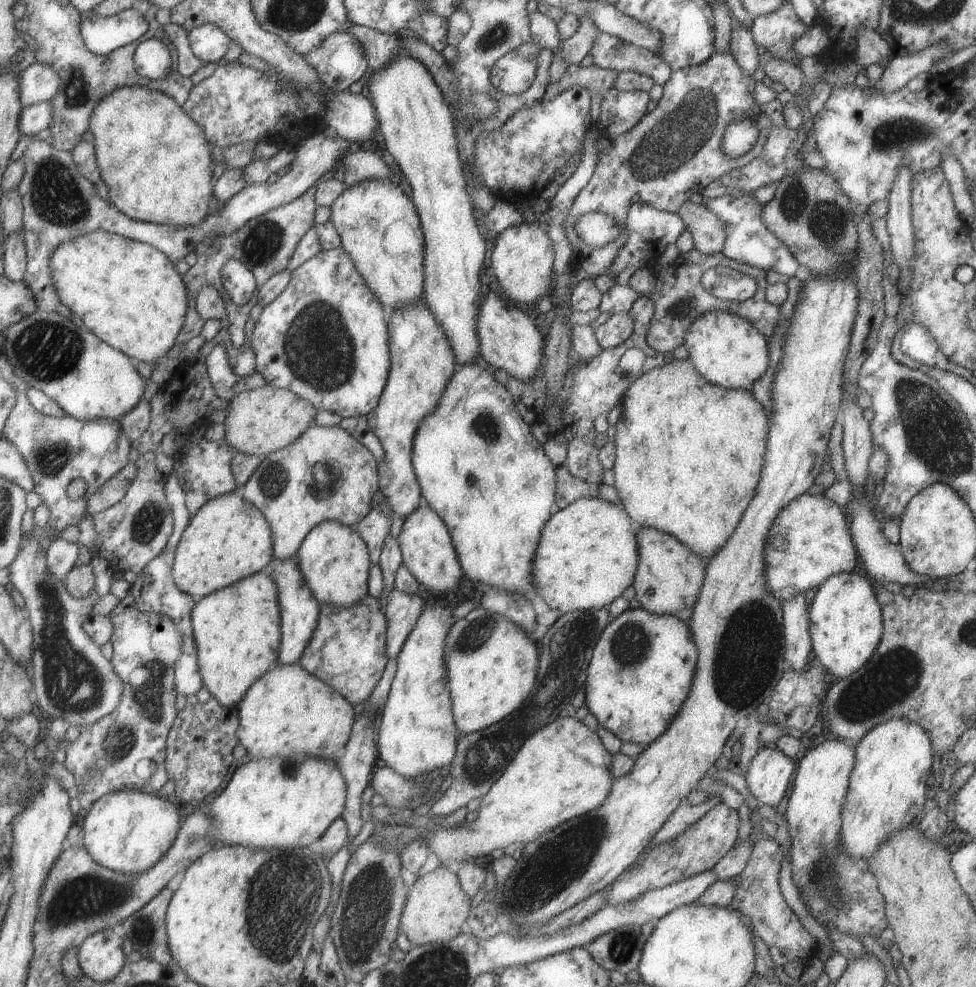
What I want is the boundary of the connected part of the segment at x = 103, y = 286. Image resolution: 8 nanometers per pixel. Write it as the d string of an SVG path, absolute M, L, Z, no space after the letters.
M105 230L63 240L50 255L49 267L53 287L59 299L80 316L85 326L102 342L117 348L134 361L154 364L157 358L166 359L188 312L188 297L183 276L176 270L168 255L148 243L130 240Z

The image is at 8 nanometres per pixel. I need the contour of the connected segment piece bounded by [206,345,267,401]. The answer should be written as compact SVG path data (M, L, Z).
M216 345L206 359L211 383L215 386L215 393L222 400L229 401L242 391L262 388L262 385L267 384L257 370L250 376L235 375L228 359L224 345Z

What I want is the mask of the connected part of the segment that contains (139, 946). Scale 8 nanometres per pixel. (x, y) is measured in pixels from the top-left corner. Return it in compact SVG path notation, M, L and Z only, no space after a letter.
M174 885L164 887L148 904L121 922L122 933L130 938L133 949L140 952L142 958L158 961L163 965L168 965L168 962L174 959L167 944L167 908L173 897L173 891Z

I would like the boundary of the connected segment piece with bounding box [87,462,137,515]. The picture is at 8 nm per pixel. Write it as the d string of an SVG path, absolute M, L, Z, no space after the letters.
M129 462L120 472L104 482L92 496L88 497L88 514L95 515L97 512L105 511L109 506L121 501L136 473L137 466Z

